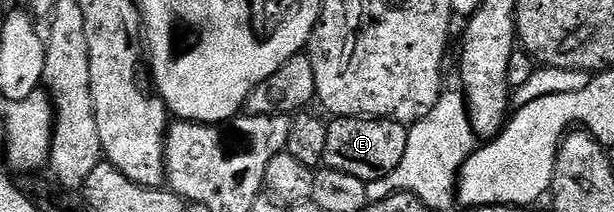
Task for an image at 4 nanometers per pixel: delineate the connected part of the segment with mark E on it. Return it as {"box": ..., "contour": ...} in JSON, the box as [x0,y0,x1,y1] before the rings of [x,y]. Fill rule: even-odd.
{"box":[323,117,408,182],"contour":[[[332,117],[327,122],[329,137],[325,143],[325,156],[323,161],[326,169],[337,172],[349,172],[349,176],[357,176],[362,182],[381,180],[401,164],[401,156],[405,156],[408,127],[401,122],[394,122],[392,118],[340,118]]]}

